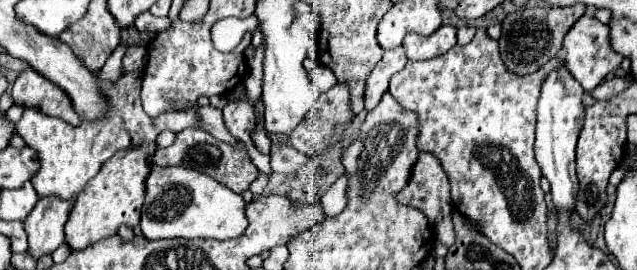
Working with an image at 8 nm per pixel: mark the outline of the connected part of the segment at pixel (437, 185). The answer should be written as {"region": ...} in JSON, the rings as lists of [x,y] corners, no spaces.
{"region":[[[419,153],[419,161],[413,167],[413,175],[409,185],[397,193],[397,201],[415,209],[421,209],[429,223],[433,223],[435,237],[445,245],[451,247],[455,243],[455,229],[451,225],[451,197],[449,197],[449,179],[439,163],[431,153]]]}

